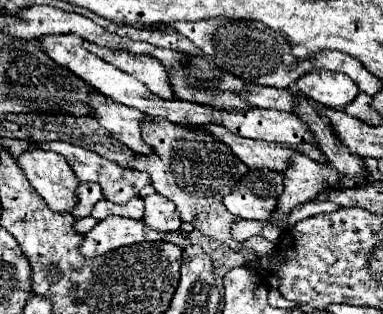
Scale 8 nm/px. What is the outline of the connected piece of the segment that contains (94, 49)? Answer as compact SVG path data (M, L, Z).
M84 41L84 47L90 53L104 59L106 63L110 63L110 65L118 67L120 71L142 81L154 95L158 95L162 99L174 99L174 91L172 91L168 73L160 65L160 61L154 59L152 55L134 55L128 51L112 51L112 49L88 43L88 41Z

